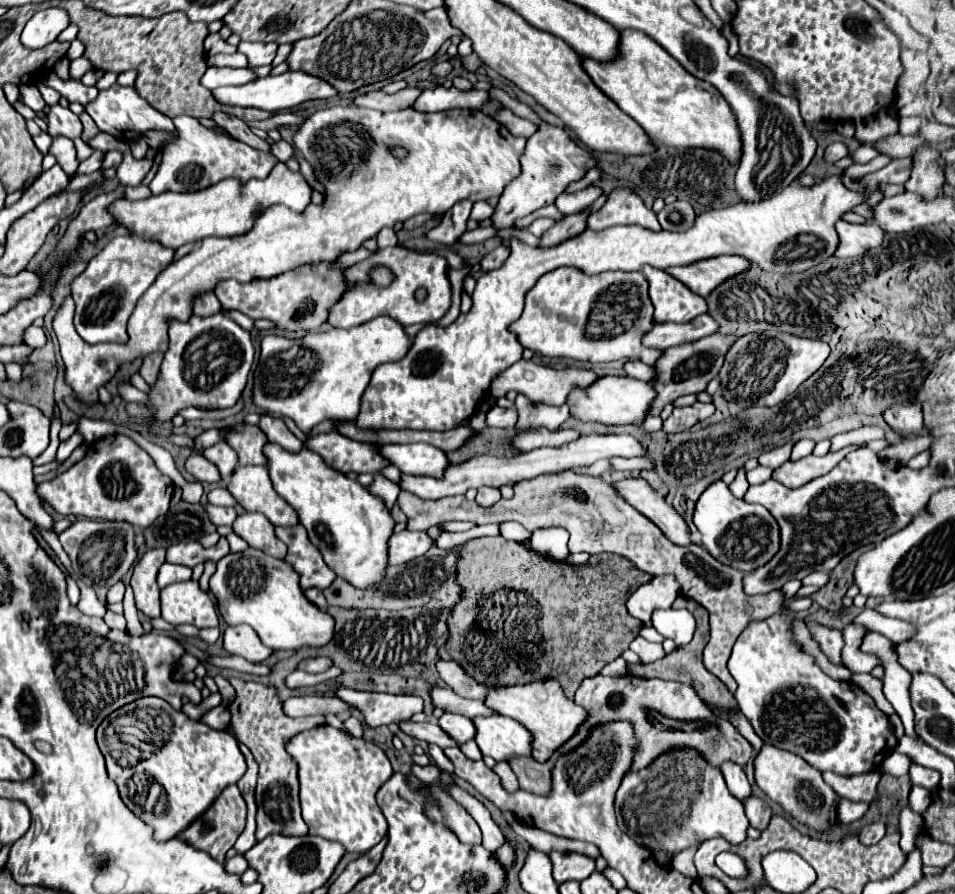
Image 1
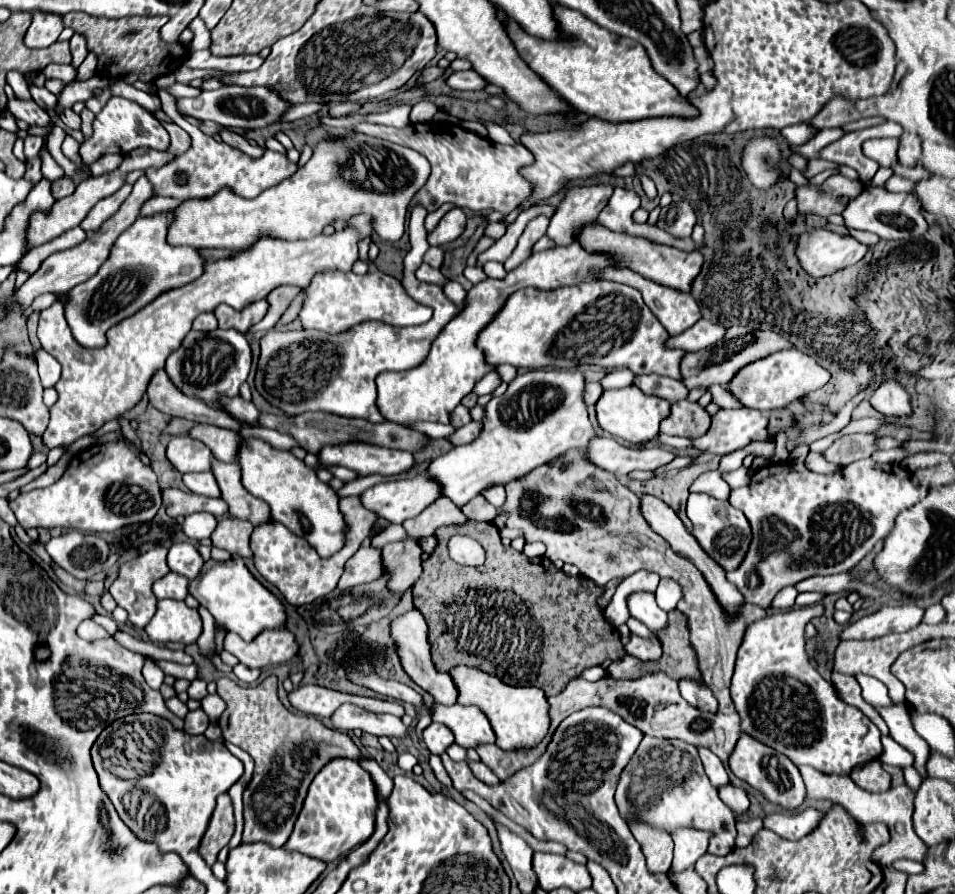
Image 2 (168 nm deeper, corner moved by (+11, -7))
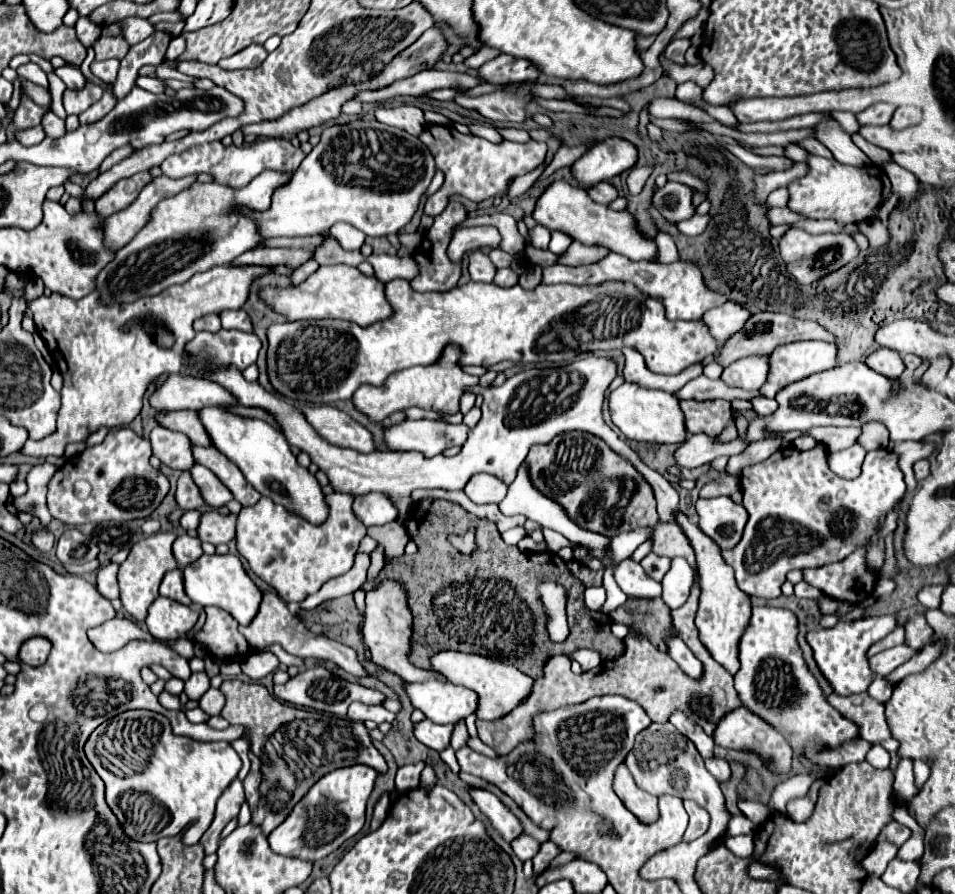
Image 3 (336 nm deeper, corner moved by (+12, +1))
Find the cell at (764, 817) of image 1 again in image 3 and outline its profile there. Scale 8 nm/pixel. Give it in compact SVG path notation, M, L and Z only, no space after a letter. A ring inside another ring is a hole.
M712 756L712 758L706 758L706 768L708 772L716 778L716 780L728 780L730 778L730 766L724 758L718 758L718 756Z

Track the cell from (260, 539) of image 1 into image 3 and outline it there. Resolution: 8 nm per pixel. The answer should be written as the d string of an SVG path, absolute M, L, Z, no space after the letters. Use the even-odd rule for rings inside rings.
M204 512L200 518L198 526L198 538L202 542L210 542L214 546L226 544L234 538L236 534L236 516L234 514L224 514L224 512Z

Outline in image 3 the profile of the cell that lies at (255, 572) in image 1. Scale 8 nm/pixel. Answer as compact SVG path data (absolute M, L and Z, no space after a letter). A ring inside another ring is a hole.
M204 554L194 564L186 566L182 570L182 576L184 576L184 590L194 604L200 604L204 608L218 606L218 608L226 610L228 614L232 614L242 626L248 626L250 620L254 618L254 614L258 612L262 592L256 588L256 584L244 572L240 558L234 554L224 554L224 556Z

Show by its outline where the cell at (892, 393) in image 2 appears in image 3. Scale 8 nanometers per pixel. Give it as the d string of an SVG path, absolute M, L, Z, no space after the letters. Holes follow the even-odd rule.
M880 348L880 350L872 352L866 358L866 364L872 370L878 370L880 374L886 374L890 378L898 378L904 372L904 362L900 358L900 352L892 350L892 348Z

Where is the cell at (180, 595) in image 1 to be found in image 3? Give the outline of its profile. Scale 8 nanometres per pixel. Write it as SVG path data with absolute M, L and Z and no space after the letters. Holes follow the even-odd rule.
M160 596L148 608L146 626L148 626L150 634L160 640L178 640L188 630L194 628L196 620L198 620L198 612L194 612L192 608L178 604L170 598Z

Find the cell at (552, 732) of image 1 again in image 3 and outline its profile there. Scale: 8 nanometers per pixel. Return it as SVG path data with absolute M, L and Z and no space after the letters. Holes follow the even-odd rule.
M442 650L430 658L432 670L440 672L454 684L462 684L478 694L478 708L476 716L480 720L494 720L500 718L502 714L508 714L518 706L524 698L530 696L530 686L534 680L526 674L522 674L518 668L504 664L500 660L488 658L488 656L478 656L478 654L464 654L464 652L454 652L454 650Z

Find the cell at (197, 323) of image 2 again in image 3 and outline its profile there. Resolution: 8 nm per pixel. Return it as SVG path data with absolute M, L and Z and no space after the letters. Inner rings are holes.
M208 314L206 318L200 318L194 322L196 332L218 332L220 330L220 316L218 314Z

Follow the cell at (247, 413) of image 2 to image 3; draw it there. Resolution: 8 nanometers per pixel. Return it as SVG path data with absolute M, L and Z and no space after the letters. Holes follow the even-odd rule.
M170 374L160 386L156 386L154 394L150 396L150 406L156 412L184 408L200 410L204 406L216 404L234 404L234 398L230 398L222 386L214 386L202 378L188 378L184 374Z

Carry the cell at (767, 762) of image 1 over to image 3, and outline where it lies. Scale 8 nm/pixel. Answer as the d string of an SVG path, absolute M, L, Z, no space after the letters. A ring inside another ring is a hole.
M738 706L736 710L730 710L728 714L724 714L712 734L714 742L724 746L724 748L734 748L734 750L756 750L770 766L770 770L774 772L788 772L792 766L792 748L790 744L784 740L782 734L778 734L778 730L774 726L770 726L768 722L764 722L762 718L758 718L754 712L750 712L744 706Z

